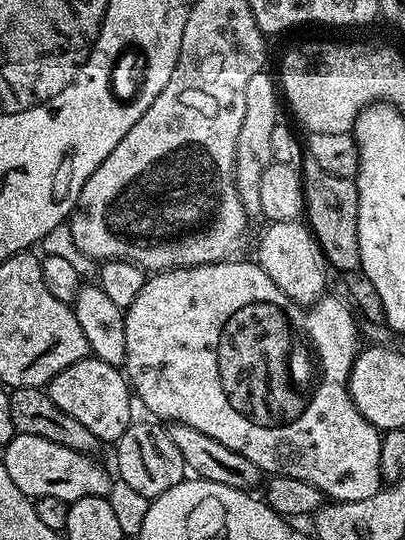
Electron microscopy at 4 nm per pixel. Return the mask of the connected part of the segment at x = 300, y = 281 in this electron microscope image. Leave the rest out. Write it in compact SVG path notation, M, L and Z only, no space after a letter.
M302 220L297 221L273 221L266 226L268 229L259 237L259 257L257 264L263 268L265 275L277 283L277 287L289 299L293 299L298 305L310 307L328 292L327 273L328 266L323 260L323 252L310 225Z

